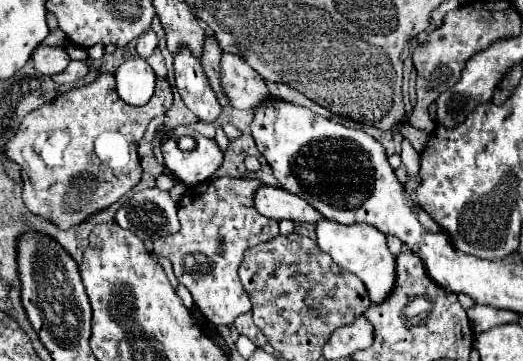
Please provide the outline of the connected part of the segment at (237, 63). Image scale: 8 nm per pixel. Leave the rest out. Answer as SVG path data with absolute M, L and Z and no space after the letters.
M222 53L220 83L230 107L236 109L254 109L270 95L264 79L234 53Z

